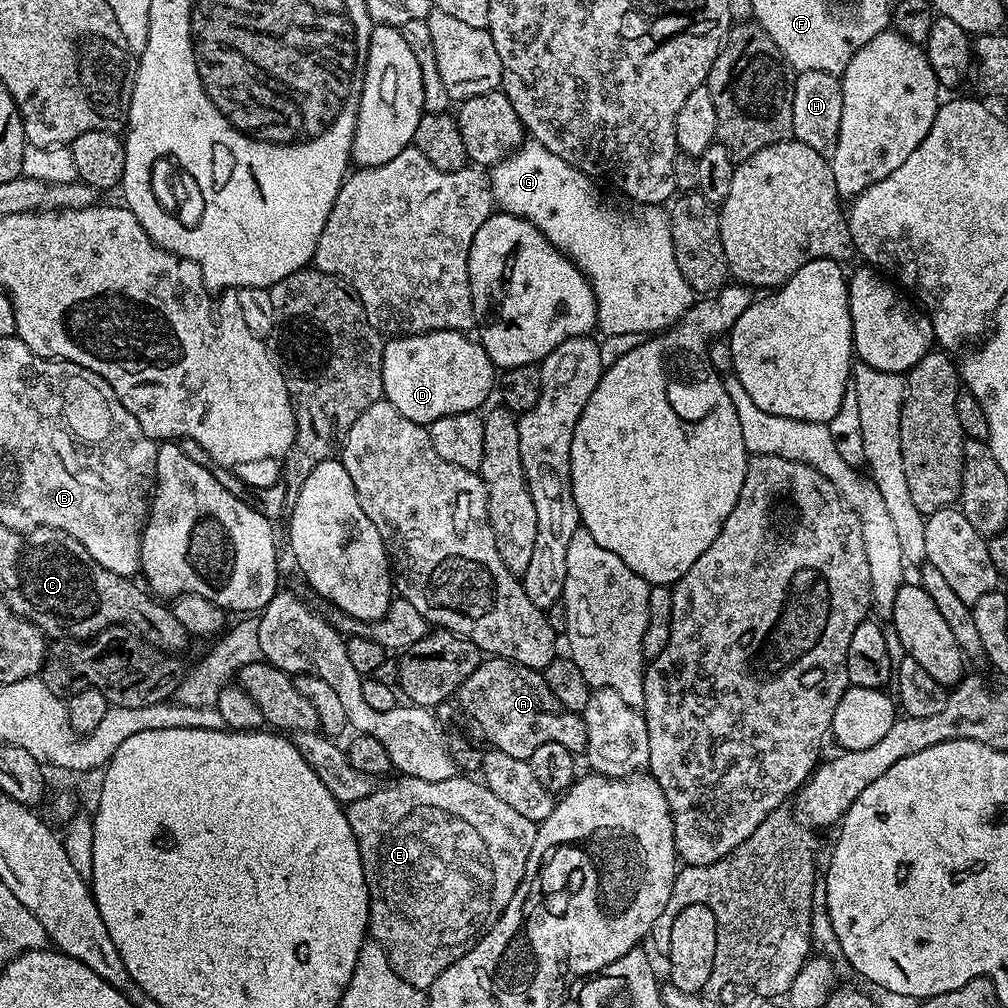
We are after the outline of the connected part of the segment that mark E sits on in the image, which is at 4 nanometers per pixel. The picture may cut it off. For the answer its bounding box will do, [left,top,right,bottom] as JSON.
[346,774,537,990]

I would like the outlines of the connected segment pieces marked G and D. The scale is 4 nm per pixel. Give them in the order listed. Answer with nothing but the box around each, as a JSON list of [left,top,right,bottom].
[[490,138,694,338],[382,328,498,426]]

